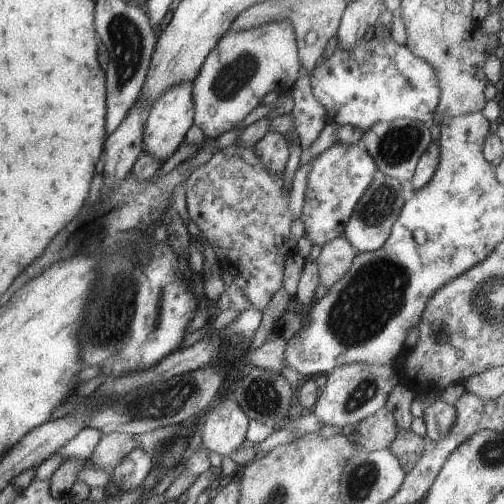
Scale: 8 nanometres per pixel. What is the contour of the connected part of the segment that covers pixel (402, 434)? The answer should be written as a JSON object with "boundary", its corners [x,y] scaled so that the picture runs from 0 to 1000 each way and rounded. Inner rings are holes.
{"boundary":[[[813,851],[782,853],[776,871],[772,893],[794,913],[802,938],[810,940],[833,913],[845,885],[845,869],[829,865]]]}

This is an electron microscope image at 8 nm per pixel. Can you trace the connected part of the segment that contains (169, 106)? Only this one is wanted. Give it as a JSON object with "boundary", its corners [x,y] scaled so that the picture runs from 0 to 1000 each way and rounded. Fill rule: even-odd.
{"boundary":[[[365,159],[365,163],[349,167],[349,171],[337,171],[321,190],[313,190],[306,198],[306,206],[296,216],[294,234],[290,234],[290,244],[286,246],[284,300],[294,302],[298,310],[306,310],[313,321],[325,325],[369,272],[373,258],[385,246],[385,230],[381,159],[373,159],[373,163]]]}

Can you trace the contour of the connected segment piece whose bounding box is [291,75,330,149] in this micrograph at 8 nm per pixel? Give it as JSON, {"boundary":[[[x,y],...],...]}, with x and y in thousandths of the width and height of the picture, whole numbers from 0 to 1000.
{"boundary":[[[593,153],[581,171],[583,214],[577,222],[595,276],[599,296],[615,294],[643,256],[655,244],[647,218],[623,194],[615,171],[615,153]]]}

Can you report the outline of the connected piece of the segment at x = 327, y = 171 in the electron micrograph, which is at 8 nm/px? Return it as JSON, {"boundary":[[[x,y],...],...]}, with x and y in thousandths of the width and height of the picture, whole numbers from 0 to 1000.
{"boundary":[[[663,284],[627,310],[607,355],[599,417],[601,470],[613,476],[619,488],[639,490],[655,476],[681,466],[687,440],[694,437],[710,397],[738,365],[742,345],[750,337],[738,310],[708,288]]]}

